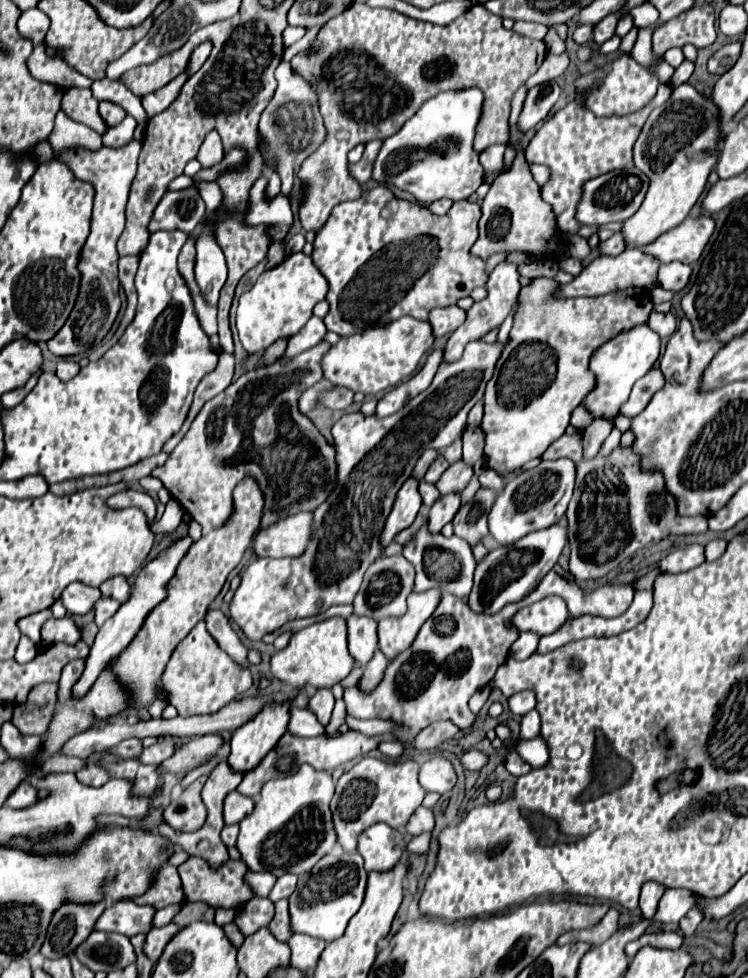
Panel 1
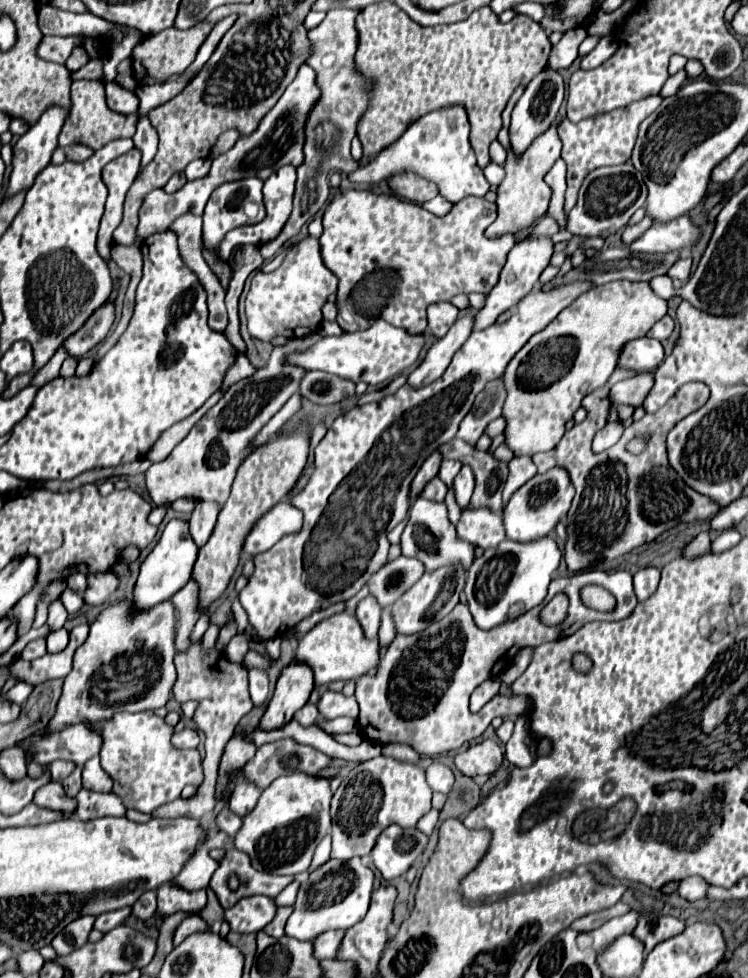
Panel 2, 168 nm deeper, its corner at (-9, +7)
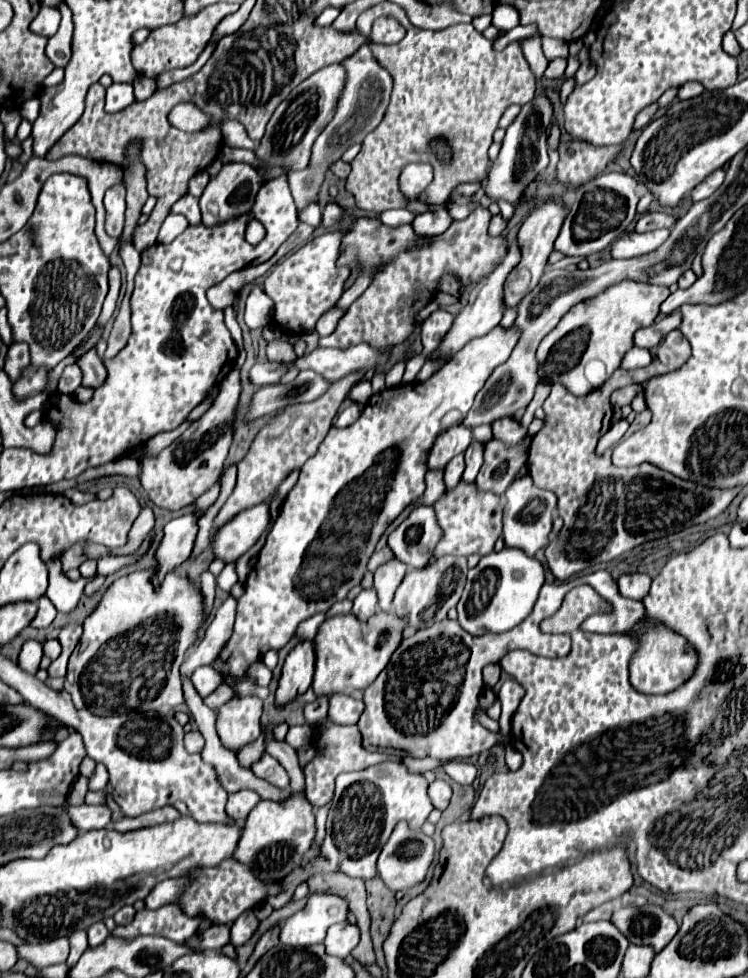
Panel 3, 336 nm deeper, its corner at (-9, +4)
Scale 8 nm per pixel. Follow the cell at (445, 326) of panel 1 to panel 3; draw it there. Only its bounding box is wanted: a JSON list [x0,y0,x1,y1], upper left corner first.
[421,309,453,357]

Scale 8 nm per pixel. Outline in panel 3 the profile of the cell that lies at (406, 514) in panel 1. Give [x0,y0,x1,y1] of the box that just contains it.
[427,425,471,471]

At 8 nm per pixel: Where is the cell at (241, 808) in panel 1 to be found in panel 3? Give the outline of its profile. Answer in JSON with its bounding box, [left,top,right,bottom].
[227,791,261,821]

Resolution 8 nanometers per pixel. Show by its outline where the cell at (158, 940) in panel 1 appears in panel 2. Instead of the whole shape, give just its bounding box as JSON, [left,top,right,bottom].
[173,916,211,946]

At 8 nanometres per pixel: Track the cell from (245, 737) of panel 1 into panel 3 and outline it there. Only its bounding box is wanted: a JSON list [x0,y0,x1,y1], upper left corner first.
[275,641,315,707]

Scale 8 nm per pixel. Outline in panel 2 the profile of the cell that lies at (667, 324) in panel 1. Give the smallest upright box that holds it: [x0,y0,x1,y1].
[647,316,675,340]

